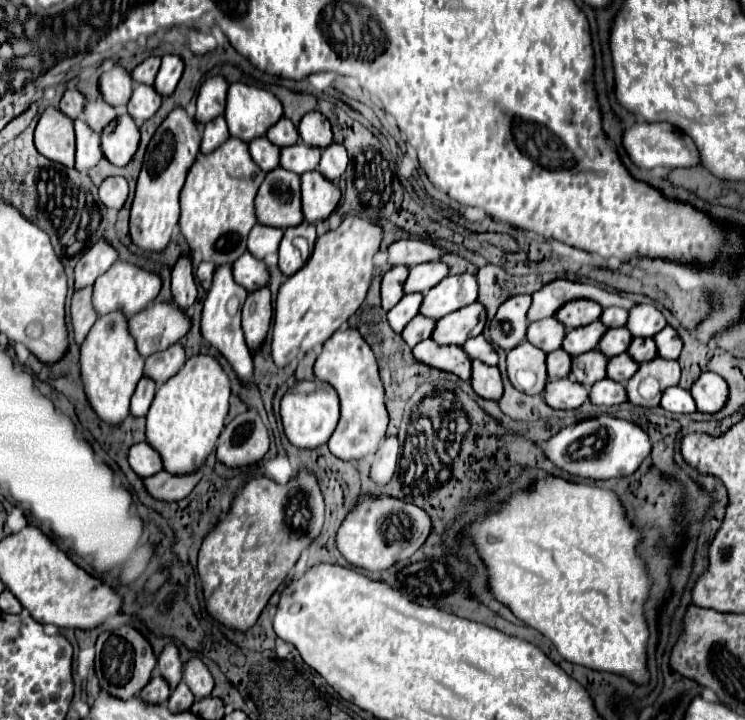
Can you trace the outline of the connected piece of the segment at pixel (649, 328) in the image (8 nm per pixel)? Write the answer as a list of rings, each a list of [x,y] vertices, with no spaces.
[[[636,305],[630,309],[628,329],[634,337],[654,337],[654,333],[660,333],[662,327],[666,327],[664,315],[654,305]]]

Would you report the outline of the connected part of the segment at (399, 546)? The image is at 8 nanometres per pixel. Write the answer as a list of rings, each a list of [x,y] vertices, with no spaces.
[[[362,495],[358,505],[348,513],[346,521],[342,521],[336,535],[336,545],[348,563],[368,571],[382,571],[396,561],[414,555],[426,541],[430,529],[432,521],[420,507],[390,495]]]

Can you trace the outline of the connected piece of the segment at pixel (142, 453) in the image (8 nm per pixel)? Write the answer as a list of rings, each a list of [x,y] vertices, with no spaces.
[[[146,441],[130,447],[128,461],[130,467],[144,479],[162,471],[162,457],[158,457],[158,451],[152,449]]]

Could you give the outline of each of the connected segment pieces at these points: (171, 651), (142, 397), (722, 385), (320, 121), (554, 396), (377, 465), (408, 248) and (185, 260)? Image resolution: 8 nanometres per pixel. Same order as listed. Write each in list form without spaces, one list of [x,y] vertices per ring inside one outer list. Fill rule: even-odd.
[[[174,645],[164,647],[162,655],[158,657],[156,673],[168,681],[170,689],[174,689],[182,681],[182,661],[180,661],[178,649]]]
[[[142,377],[134,395],[132,395],[132,405],[130,405],[130,413],[136,415],[136,417],[144,417],[152,405],[152,399],[154,399],[154,393],[156,393],[156,383],[150,381],[150,377]]]
[[[702,373],[700,379],[692,385],[690,389],[694,401],[696,401],[696,407],[698,411],[702,413],[718,413],[724,409],[724,405],[728,403],[728,383],[716,375],[716,373]]]
[[[310,111],[302,117],[300,125],[298,125],[300,137],[306,145],[312,147],[320,147],[326,149],[332,143],[332,129],[330,129],[330,121],[318,113],[318,111]]]
[[[572,377],[548,381],[546,385],[546,403],[554,409],[576,409],[588,399],[588,389],[574,381]]]
[[[386,437],[380,445],[380,449],[376,451],[374,463],[372,463],[372,479],[376,483],[384,485],[392,479],[396,463],[398,463],[398,453],[400,453],[398,437]]]
[[[418,239],[396,241],[394,245],[390,245],[388,251],[390,251],[390,265],[406,265],[406,267],[414,267],[426,261],[438,261],[442,259],[442,255],[448,253],[448,249]]]
[[[182,255],[174,269],[172,269],[172,295],[174,303],[182,309],[188,309],[196,301],[196,281],[192,273],[192,259],[190,255]]]

